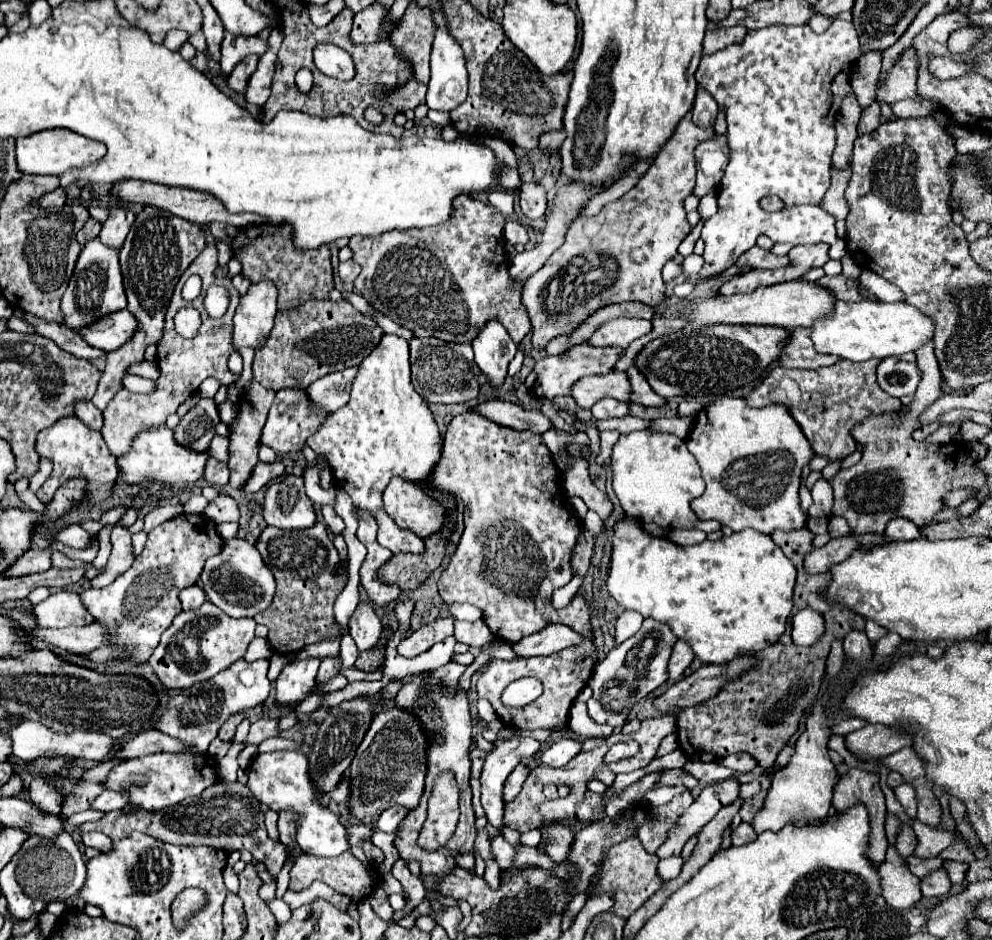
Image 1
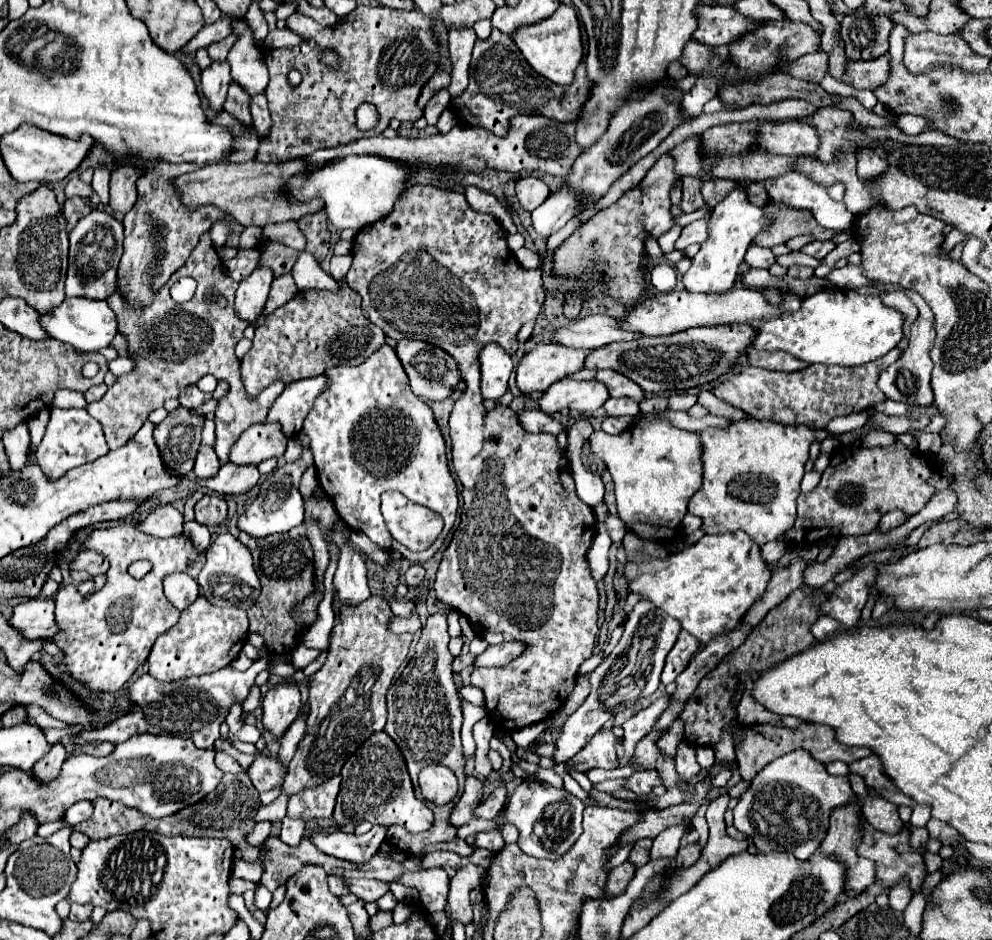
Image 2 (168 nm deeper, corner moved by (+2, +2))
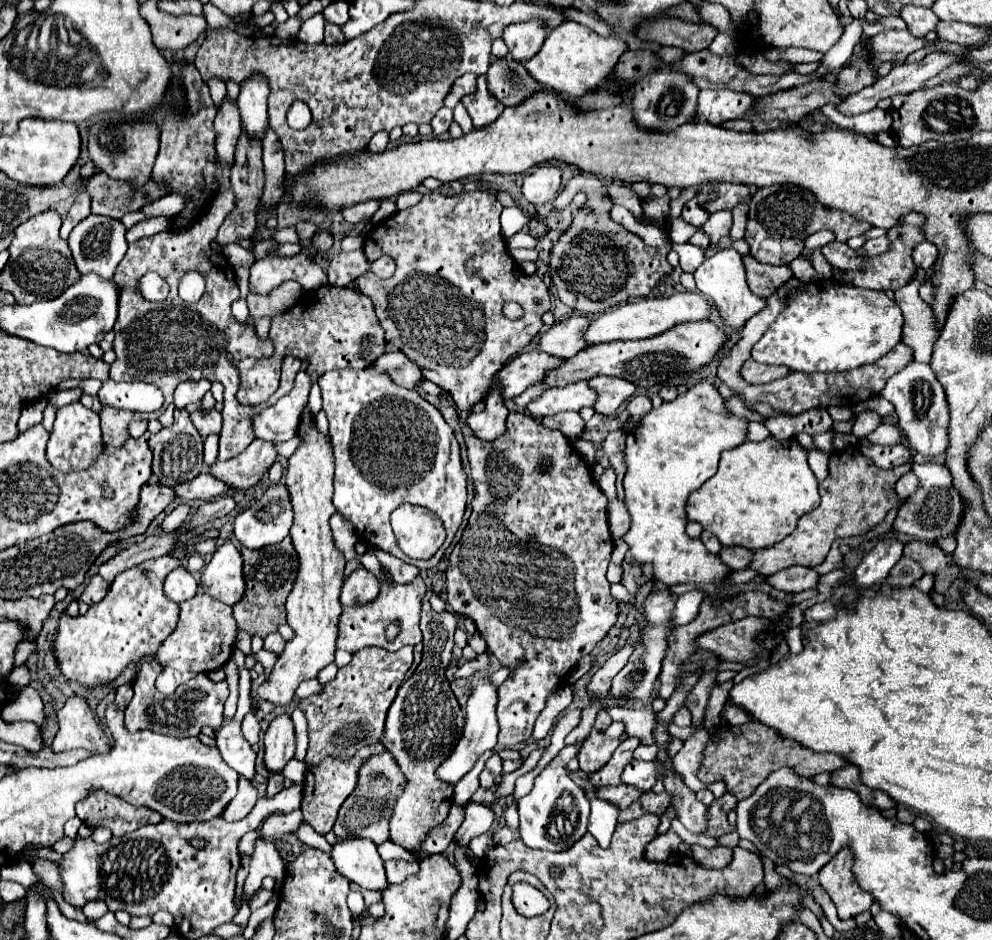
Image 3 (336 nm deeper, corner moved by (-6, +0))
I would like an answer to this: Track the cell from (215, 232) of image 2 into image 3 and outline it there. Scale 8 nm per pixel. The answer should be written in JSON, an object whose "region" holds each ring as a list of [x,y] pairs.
{"region":[[[240,137],[238,145],[236,145],[236,161],[232,167],[232,191],[236,195],[236,207],[232,213],[228,213],[228,219],[224,219],[216,241],[222,243],[232,243],[236,239],[250,239],[256,227],[256,209],[260,205],[260,197],[262,197],[262,187],[264,187],[264,171],[262,171],[262,147],[258,139],[248,139],[248,137]]]}

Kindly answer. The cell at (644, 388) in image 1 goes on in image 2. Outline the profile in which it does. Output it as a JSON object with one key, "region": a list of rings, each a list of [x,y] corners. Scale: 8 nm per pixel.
{"region":[[[614,369],[598,371],[596,379],[608,385],[612,397],[630,397],[638,403],[644,399],[644,391],[634,381],[628,381],[628,377],[624,377],[622,373],[616,373]]]}

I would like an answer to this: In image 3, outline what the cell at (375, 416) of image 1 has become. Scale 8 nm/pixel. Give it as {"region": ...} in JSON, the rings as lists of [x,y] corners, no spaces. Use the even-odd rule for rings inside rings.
{"region":[[[332,369],[324,373],[318,379],[318,383],[322,387],[322,399],[324,399],[322,409],[328,415],[330,439],[332,439],[332,449],[336,457],[334,507],[354,525],[358,537],[364,543],[376,549],[388,551],[390,555],[406,563],[412,563],[418,569],[434,567],[442,559],[448,545],[452,543],[466,509],[466,473],[462,471],[460,447],[452,429],[448,427],[448,423],[432,403],[422,399],[416,391],[396,385],[392,379],[388,379],[388,375],[374,373],[368,369]],[[402,503],[426,507],[434,511],[444,523],[446,541],[438,549],[438,553],[428,561],[402,557],[400,553],[400,547],[396,543],[396,537],[392,533],[388,519],[390,519],[390,513]]]}

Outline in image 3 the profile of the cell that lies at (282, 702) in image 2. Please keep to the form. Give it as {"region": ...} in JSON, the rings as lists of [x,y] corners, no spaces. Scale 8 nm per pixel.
{"region":[[[280,713],[264,733],[264,767],[270,773],[282,773],[294,757],[294,725],[286,713]]]}

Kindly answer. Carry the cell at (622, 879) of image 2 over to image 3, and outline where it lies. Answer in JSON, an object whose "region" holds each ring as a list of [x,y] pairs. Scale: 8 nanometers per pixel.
{"region":[[[670,829],[664,835],[658,835],[648,847],[646,847],[646,859],[654,859],[654,861],[664,861],[672,851],[678,849],[678,845],[682,843],[682,839]]]}

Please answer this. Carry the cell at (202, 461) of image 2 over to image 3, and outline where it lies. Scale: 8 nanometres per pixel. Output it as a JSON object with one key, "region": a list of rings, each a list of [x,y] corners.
{"region":[[[210,433],[204,439],[204,463],[210,465],[210,463],[216,461],[216,457],[218,457],[218,435]]]}

